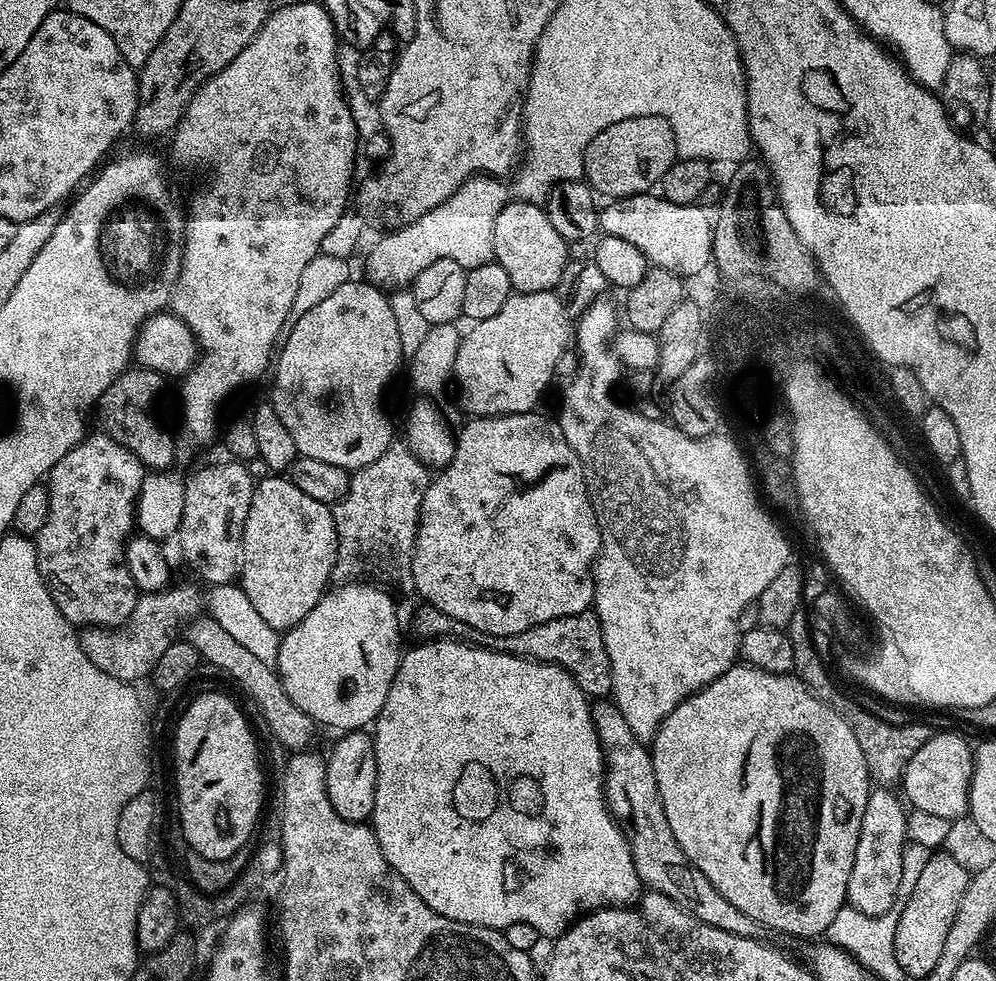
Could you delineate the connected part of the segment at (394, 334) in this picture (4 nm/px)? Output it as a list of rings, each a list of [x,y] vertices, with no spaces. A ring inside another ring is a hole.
[[[348,279],[344,285],[338,287],[338,290],[323,299],[318,306],[311,307],[306,314],[302,315],[302,318],[298,319],[286,342],[279,345],[278,355],[274,360],[276,381],[272,384],[272,397],[270,397],[273,410],[278,414],[278,418],[282,418],[286,430],[290,430],[290,434],[294,437],[294,446],[300,456],[318,458],[322,462],[330,462],[330,466],[342,466],[349,470],[355,470],[374,462],[394,443],[392,416],[388,413],[388,404],[384,401],[384,395],[387,394],[388,387],[391,386],[392,379],[395,378],[396,371],[400,368],[400,362],[405,359],[402,343],[398,340],[397,323],[394,322],[393,311],[390,310],[389,297],[377,285],[361,280]]]

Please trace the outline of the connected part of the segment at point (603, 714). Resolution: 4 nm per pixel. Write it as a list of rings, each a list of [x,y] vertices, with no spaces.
[[[600,698],[592,704],[592,721],[600,733],[600,745],[604,751],[604,800],[628,840],[641,885],[658,894],[666,894],[666,898],[694,914],[694,918],[706,922],[706,926],[718,926],[718,930],[739,936],[759,937],[762,932],[760,924],[742,914],[742,910],[730,906],[730,902],[714,890],[710,878],[706,878],[706,874],[702,874],[702,870],[682,854],[682,846],[678,846],[678,838],[674,838],[674,830],[670,830],[670,822],[666,822],[652,754],[645,741],[639,740],[634,730],[630,730],[626,718],[622,718],[611,699]]]

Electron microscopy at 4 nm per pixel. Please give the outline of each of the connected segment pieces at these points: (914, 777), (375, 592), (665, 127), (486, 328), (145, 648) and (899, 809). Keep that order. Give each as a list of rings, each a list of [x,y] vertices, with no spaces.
[[[933,731],[932,736],[924,743],[904,771],[902,781],[902,796],[912,808],[927,810],[953,822],[959,821],[959,816],[967,817],[968,795],[972,781],[972,761],[974,748],[964,736],[956,732]]]
[[[371,582],[340,584],[325,592],[318,606],[314,606],[298,626],[281,635],[274,667],[280,673],[281,684],[291,702],[317,725],[325,724],[339,730],[364,730],[382,710],[402,655],[400,620],[396,617],[395,602],[387,595],[391,596],[383,587]]]
[[[626,118],[622,122],[614,122],[614,126],[606,126],[606,130],[602,130],[602,134],[598,134],[594,142],[590,142],[584,155],[584,174],[587,183],[601,197],[639,196],[647,193],[651,184],[652,187],[659,185],[666,170],[670,170],[677,159],[674,130],[670,122],[666,122],[666,118]]]
[[[516,292],[498,314],[491,318],[475,321],[472,329],[461,339],[457,357],[454,358],[452,376],[460,387],[460,400],[464,408],[473,417],[509,416],[523,412],[535,412],[541,407],[540,399],[544,391],[552,384],[552,375],[556,372],[556,363],[564,356],[574,340],[574,320],[551,292]]]
[[[173,583],[161,592],[145,592],[137,595],[136,605],[126,618],[126,622],[118,628],[86,628],[79,633],[80,645],[98,666],[110,678],[118,678],[125,682],[137,682],[151,677],[154,666],[158,666],[158,658],[181,635],[182,626],[187,626],[199,618],[205,611],[206,600],[192,584]]]
[[[876,786],[868,793],[866,814],[862,814],[862,830],[858,838],[858,850],[854,854],[854,870],[850,870],[847,903],[864,915],[880,916],[893,911],[892,903],[900,896],[900,879],[905,862],[904,845],[908,840],[908,812],[901,797],[884,786]]]

